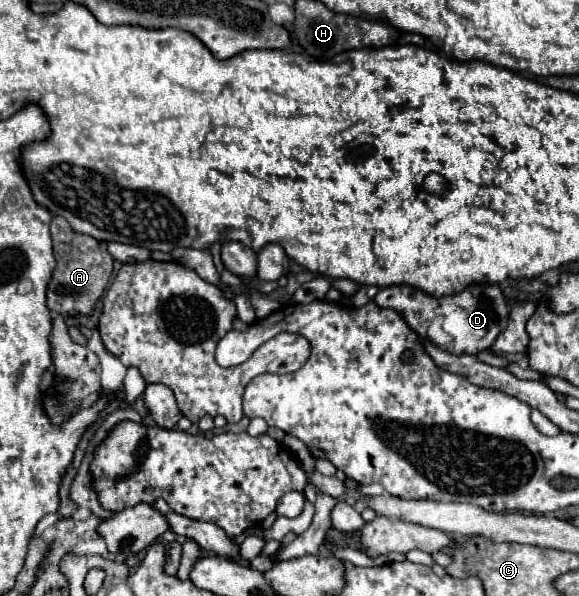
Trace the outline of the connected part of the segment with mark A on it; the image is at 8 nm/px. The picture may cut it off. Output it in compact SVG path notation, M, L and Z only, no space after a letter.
M53 217L51 221L51 237L53 237L53 251L57 267L53 271L51 283L47 287L47 307L51 311L69 313L83 313L89 315L93 311L95 301L103 295L109 277L113 273L113 257L103 249L103 243L91 235L81 235L71 229L67 219Z

